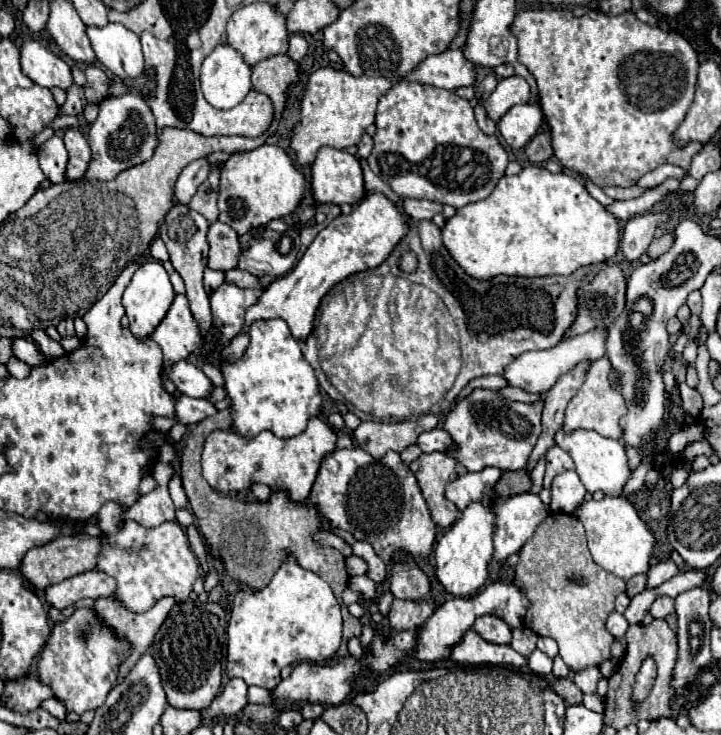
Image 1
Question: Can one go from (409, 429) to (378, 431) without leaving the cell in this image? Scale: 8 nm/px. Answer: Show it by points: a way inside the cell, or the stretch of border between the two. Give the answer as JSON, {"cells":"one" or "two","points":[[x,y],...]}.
{"cells":"one","points":[[393,427]]}

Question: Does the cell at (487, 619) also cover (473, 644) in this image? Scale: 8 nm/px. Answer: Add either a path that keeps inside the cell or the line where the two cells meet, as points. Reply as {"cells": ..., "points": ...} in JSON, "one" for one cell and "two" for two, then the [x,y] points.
{"cells":"two","points":[[473,627],[488,642],[493,642],[497,645],[512,644]]}

